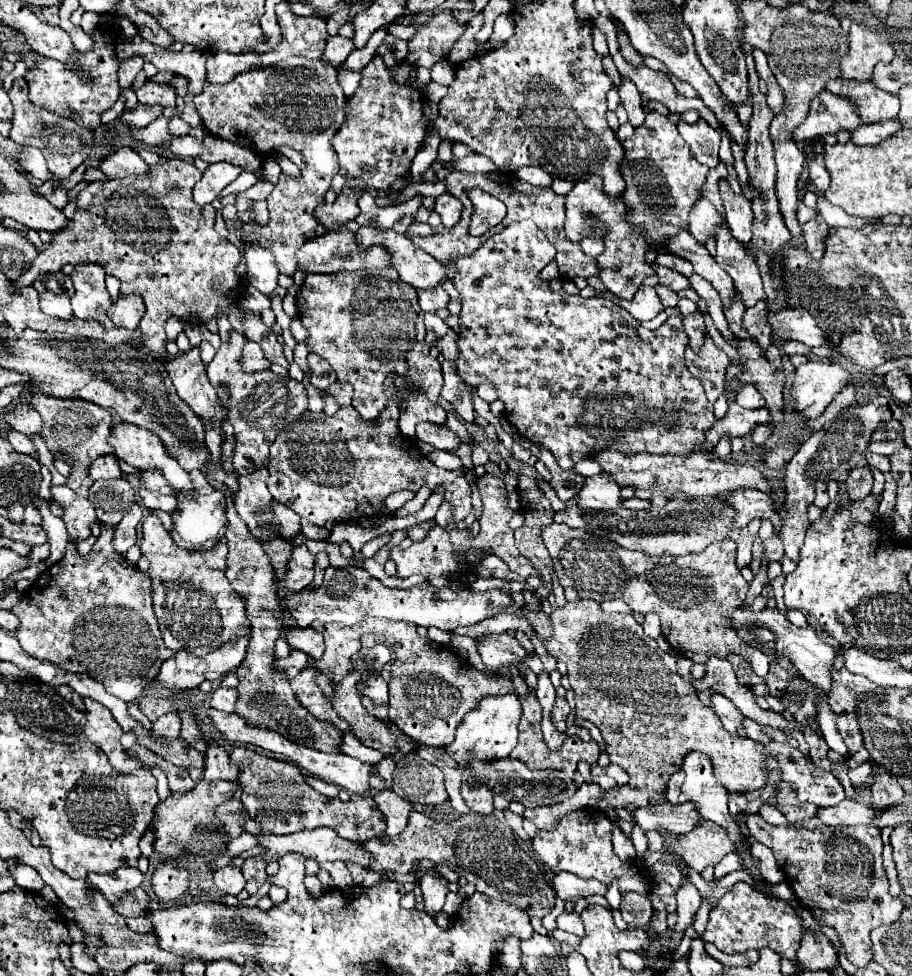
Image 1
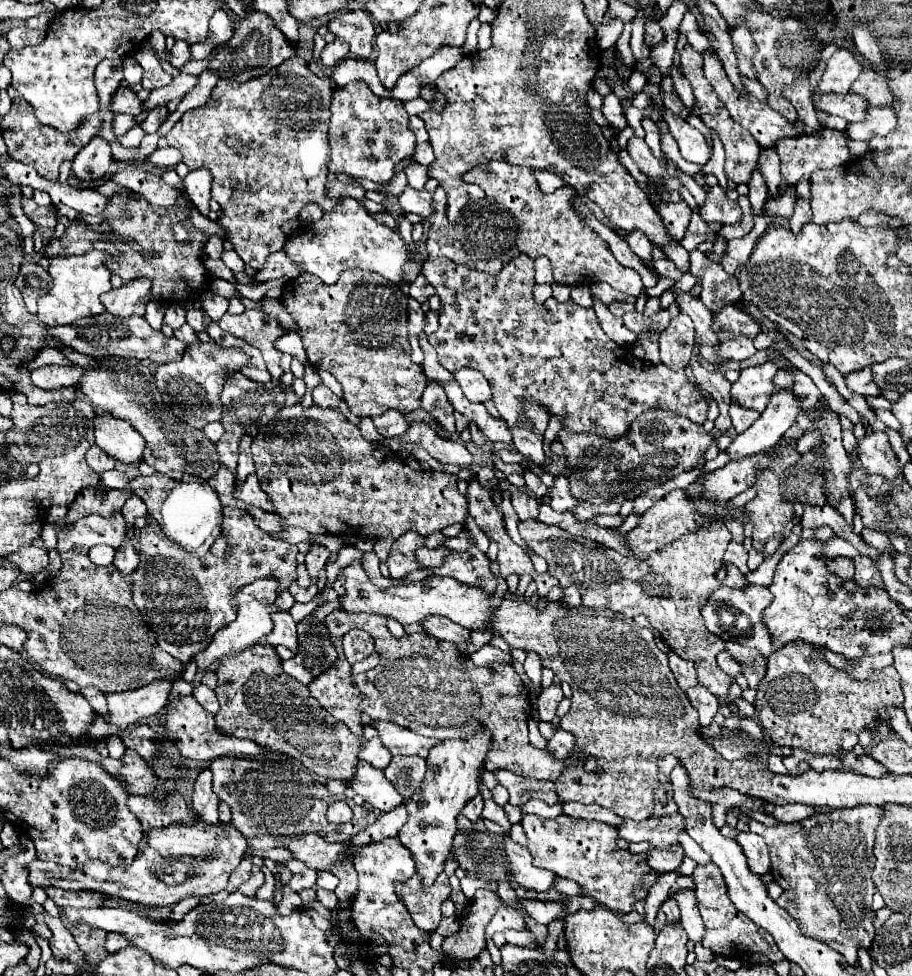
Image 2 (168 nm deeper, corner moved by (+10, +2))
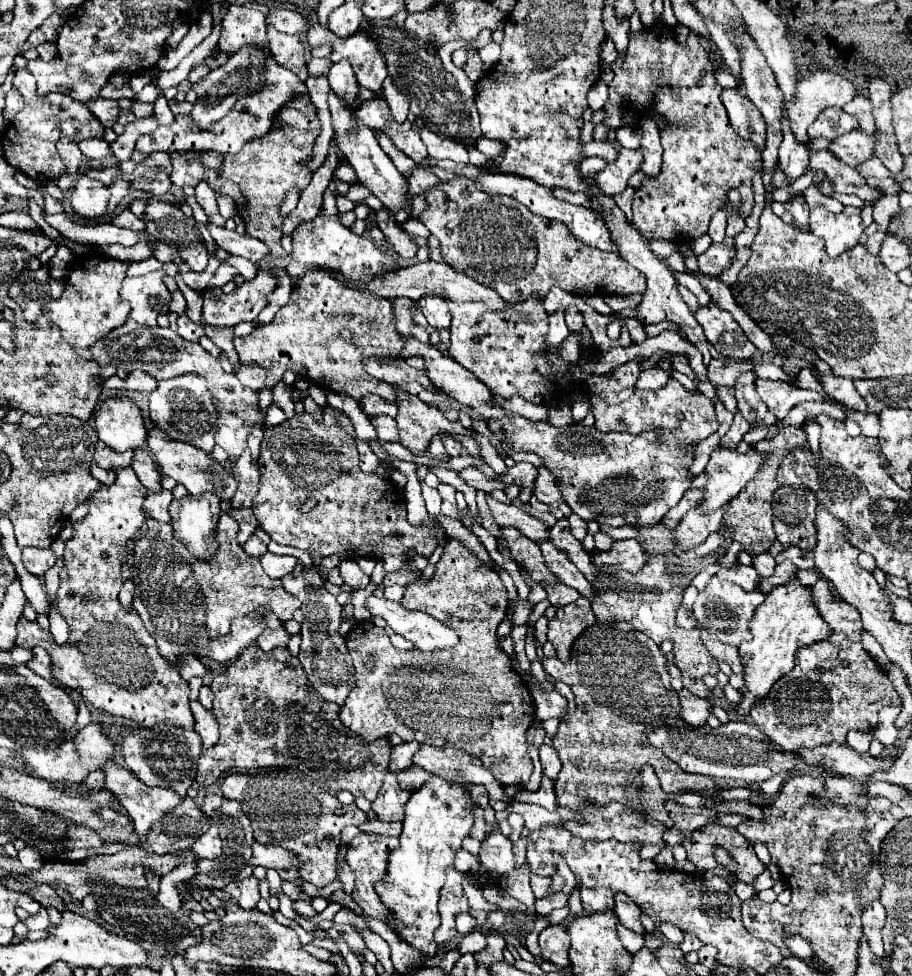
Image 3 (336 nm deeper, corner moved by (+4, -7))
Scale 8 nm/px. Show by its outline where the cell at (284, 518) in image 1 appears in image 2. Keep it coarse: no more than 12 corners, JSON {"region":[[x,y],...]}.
{"region":[[254,474],[234,496],[246,504],[274,512],[268,494],[258,486]]}

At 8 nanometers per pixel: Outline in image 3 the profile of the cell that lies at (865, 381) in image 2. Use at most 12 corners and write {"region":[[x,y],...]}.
{"region":[[818,373],[816,379],[836,401],[866,411],[866,401],[854,393],[852,379]]}

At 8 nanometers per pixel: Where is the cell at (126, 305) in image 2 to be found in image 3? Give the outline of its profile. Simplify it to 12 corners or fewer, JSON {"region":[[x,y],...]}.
{"region":[[164,271],[126,277],[130,319],[156,327],[170,313]]}

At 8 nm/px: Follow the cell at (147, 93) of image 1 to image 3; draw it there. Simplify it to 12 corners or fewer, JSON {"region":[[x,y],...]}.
{"region":[[98,97],[88,101],[90,113],[104,127],[120,117],[118,101]]}

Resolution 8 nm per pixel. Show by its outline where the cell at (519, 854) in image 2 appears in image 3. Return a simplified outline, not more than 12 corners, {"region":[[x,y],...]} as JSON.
{"region":[[498,829],[482,841],[480,863],[486,871],[514,869],[512,841]]}

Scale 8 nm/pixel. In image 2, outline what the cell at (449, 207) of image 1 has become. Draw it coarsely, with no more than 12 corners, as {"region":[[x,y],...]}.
{"region":[[406,186],[398,202],[404,212],[428,220],[434,214],[432,192]]}

